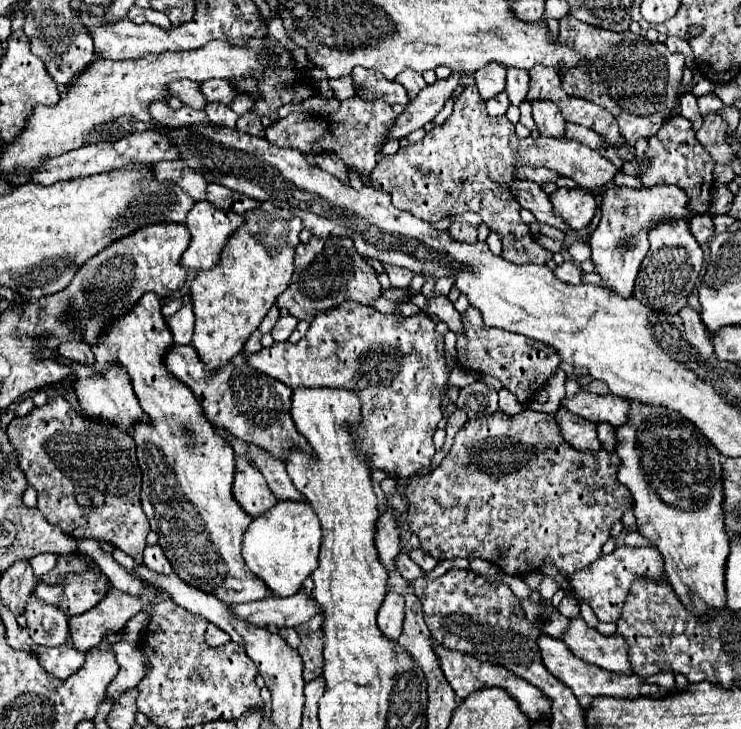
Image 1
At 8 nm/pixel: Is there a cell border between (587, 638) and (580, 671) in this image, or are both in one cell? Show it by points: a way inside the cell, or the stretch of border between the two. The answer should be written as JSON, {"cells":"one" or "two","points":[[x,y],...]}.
{"cells":"two","points":[[561,639],[577,658],[585,662],[590,662],[609,672],[633,674]]}

